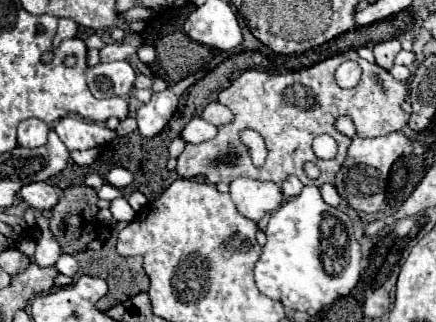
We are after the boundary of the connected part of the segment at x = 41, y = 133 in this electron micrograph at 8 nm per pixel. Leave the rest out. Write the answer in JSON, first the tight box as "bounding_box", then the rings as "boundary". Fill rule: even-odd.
{"bounding_box":[18,118,48,148],"boundary":[[[28,118],[24,122],[20,122],[18,126],[18,146],[24,148],[38,148],[46,144],[48,138],[48,124],[44,124],[38,118]]]}

